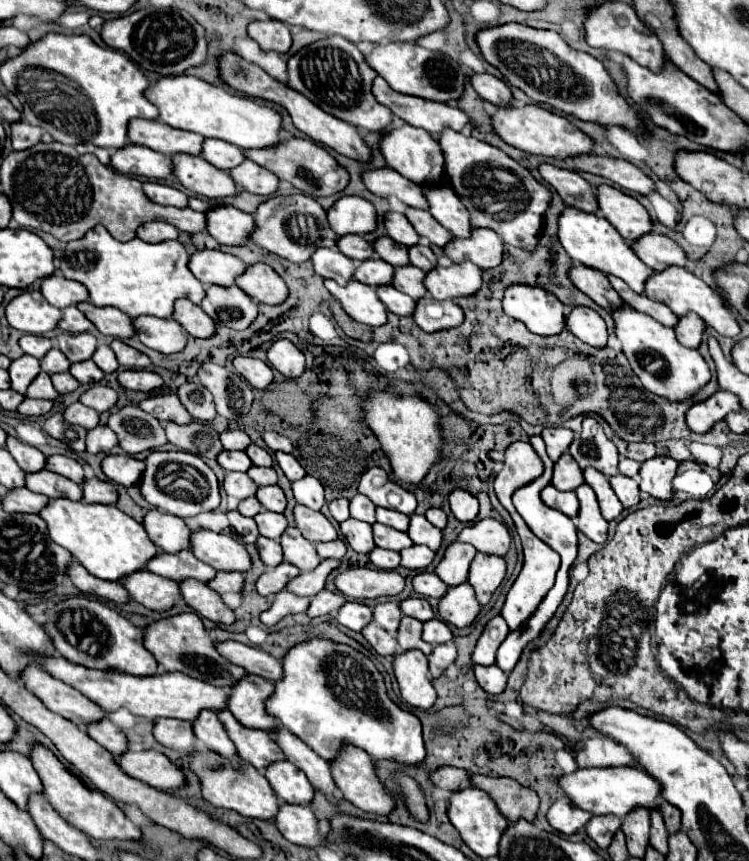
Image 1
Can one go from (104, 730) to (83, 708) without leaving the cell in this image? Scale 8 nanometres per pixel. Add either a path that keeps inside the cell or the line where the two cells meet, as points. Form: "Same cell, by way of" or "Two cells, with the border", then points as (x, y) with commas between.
Two cells, with the border (87, 731), (92, 724), (98, 723), (99, 721), (108, 718)

